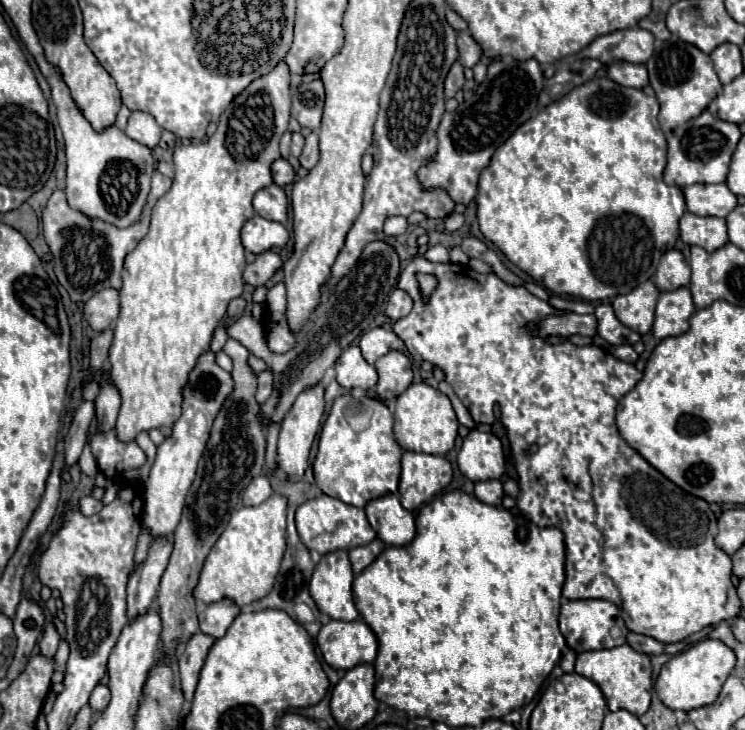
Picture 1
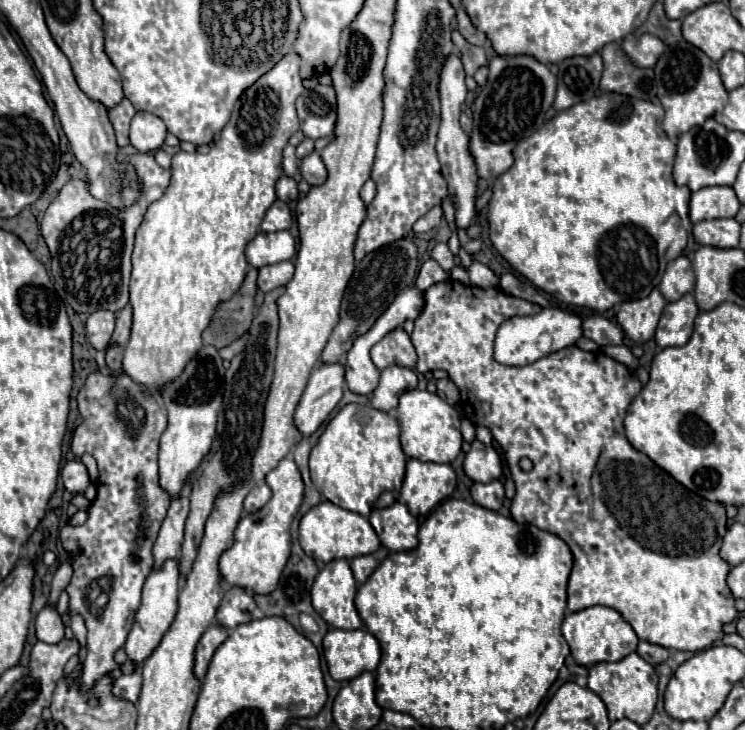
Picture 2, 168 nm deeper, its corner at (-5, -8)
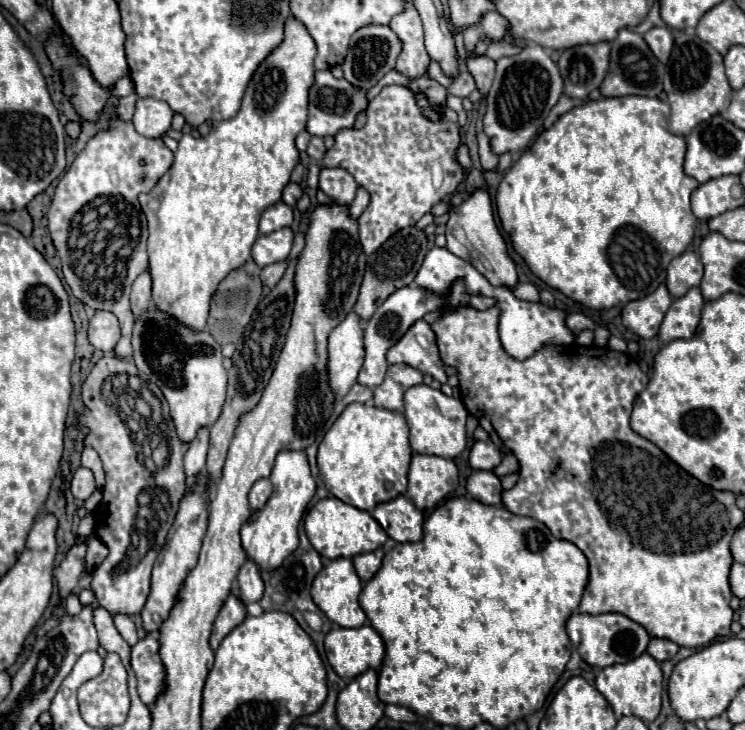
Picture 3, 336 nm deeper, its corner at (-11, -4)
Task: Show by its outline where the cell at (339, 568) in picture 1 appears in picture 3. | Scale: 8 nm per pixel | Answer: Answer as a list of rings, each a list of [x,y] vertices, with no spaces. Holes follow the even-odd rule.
[[[334,559],[330,565],[326,565],[318,575],[316,581],[312,583],[312,599],[314,603],[324,611],[324,615],[338,623],[340,627],[362,627],[366,621],[366,615],[362,607],[358,605],[358,597],[362,591],[362,581],[352,565],[352,559]]]

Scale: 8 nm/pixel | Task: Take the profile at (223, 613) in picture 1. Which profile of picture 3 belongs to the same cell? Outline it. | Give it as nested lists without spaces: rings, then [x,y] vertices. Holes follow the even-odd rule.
[[[246,561],[238,573],[238,597],[244,605],[248,605],[260,601],[262,593],[264,593],[264,583],[260,579],[260,569],[252,561]]]

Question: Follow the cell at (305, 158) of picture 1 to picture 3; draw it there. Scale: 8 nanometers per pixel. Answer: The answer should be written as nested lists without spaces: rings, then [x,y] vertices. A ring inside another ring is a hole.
[[[320,167],[320,189],[340,205],[350,205],[358,183],[346,169]]]

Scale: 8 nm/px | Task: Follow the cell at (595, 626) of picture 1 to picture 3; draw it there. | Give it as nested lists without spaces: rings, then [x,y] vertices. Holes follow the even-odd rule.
[[[572,613],[572,617],[566,623],[568,637],[580,657],[592,665],[592,667],[608,667],[614,663],[628,663],[640,653],[646,651],[646,645],[650,641],[650,635],[642,625],[636,621],[624,617],[622,613],[602,613],[602,615],[584,615],[584,613]]]

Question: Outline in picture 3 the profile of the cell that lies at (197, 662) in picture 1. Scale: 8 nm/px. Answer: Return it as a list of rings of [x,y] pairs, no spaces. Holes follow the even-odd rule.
[[[232,593],[232,595],[226,599],[224,607],[220,609],[220,613],[218,613],[216,621],[214,621],[212,637],[210,637],[210,647],[212,647],[212,651],[218,649],[220,641],[222,641],[236,625],[240,625],[240,623],[244,621],[244,617],[246,617],[246,607],[244,607],[244,603]]]

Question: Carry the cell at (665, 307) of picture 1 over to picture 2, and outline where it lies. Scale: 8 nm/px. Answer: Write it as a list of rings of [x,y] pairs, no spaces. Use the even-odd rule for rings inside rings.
[[[686,293],[682,299],[668,303],[662,311],[658,329],[656,329],[656,343],[658,347],[672,347],[684,345],[694,331],[694,319],[698,315],[698,305],[692,293]]]

